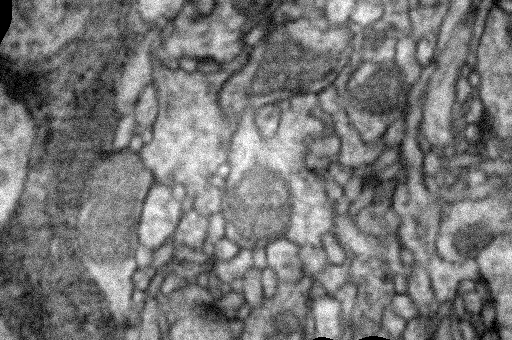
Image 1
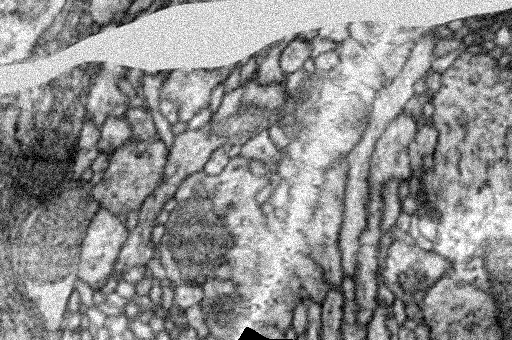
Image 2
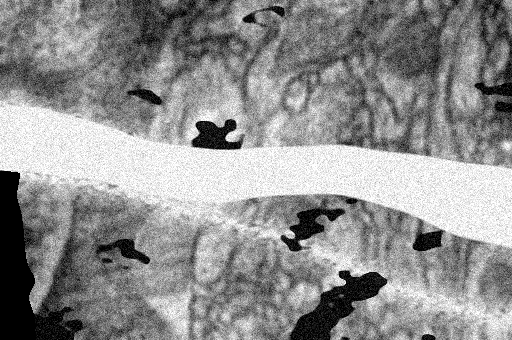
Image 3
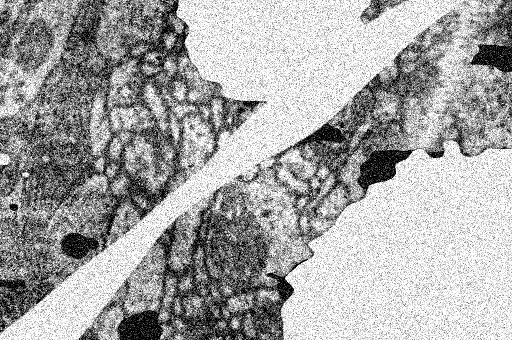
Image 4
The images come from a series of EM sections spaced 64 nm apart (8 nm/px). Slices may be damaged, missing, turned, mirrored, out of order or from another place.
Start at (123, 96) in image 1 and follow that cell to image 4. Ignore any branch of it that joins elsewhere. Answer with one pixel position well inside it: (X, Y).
(123, 90)

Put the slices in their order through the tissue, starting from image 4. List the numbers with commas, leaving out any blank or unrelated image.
4, 2, 3, 1

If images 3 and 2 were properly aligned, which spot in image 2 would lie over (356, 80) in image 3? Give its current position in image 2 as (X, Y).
(276, 152)

